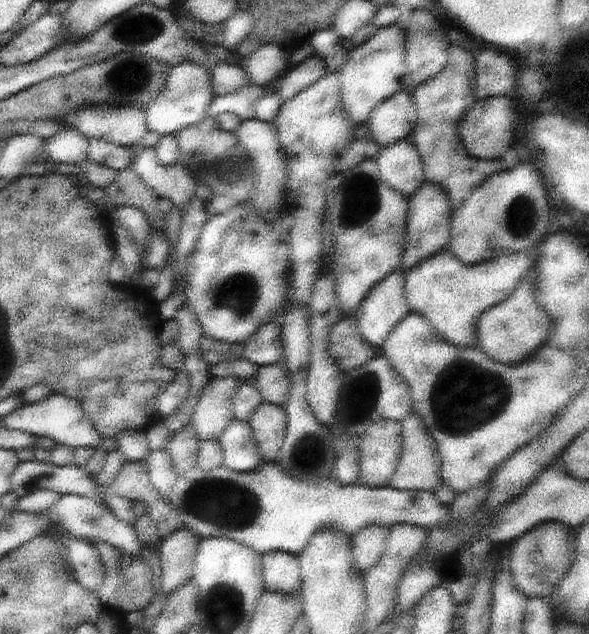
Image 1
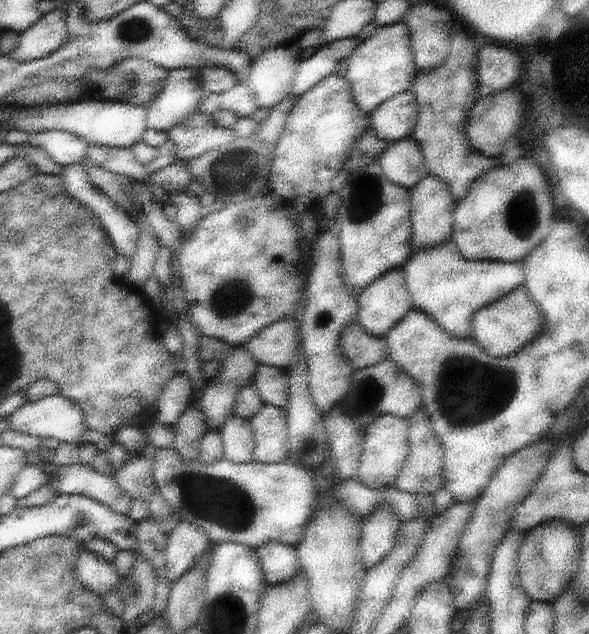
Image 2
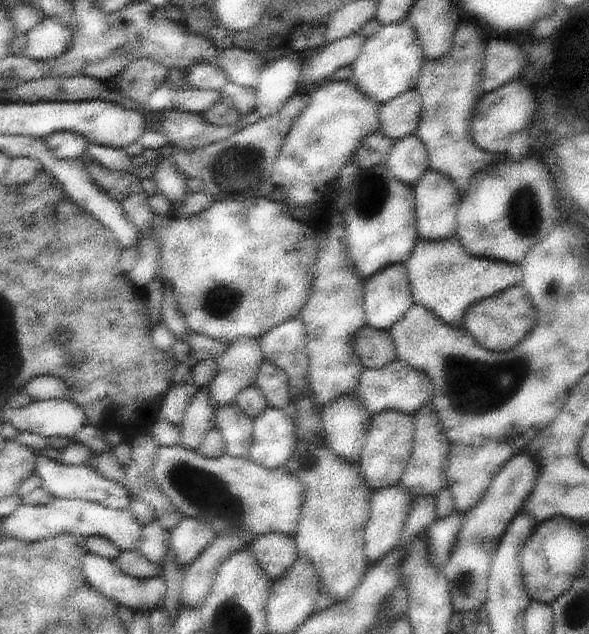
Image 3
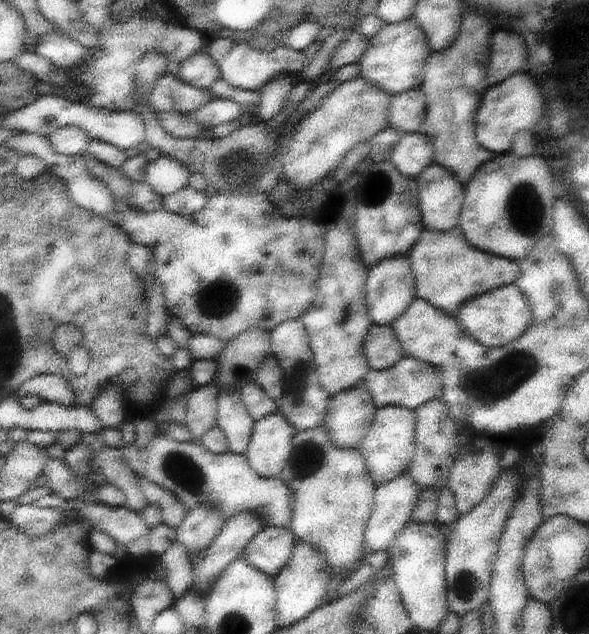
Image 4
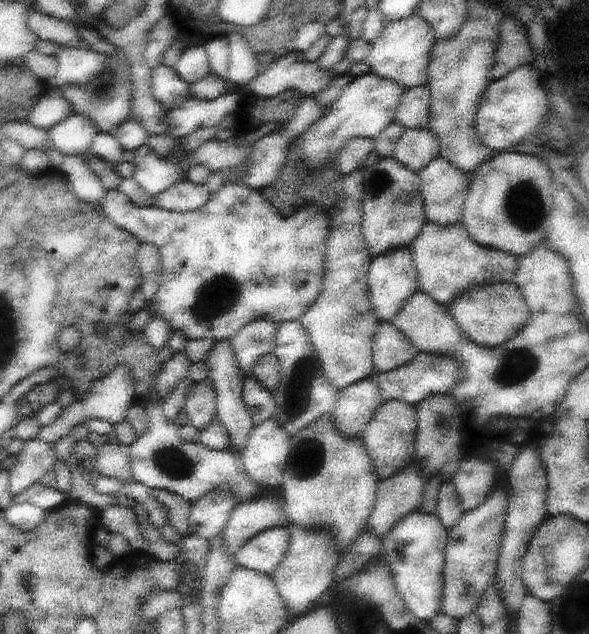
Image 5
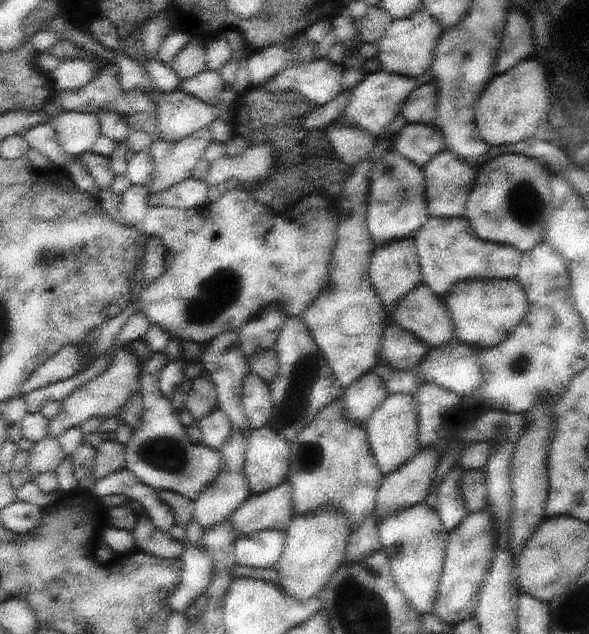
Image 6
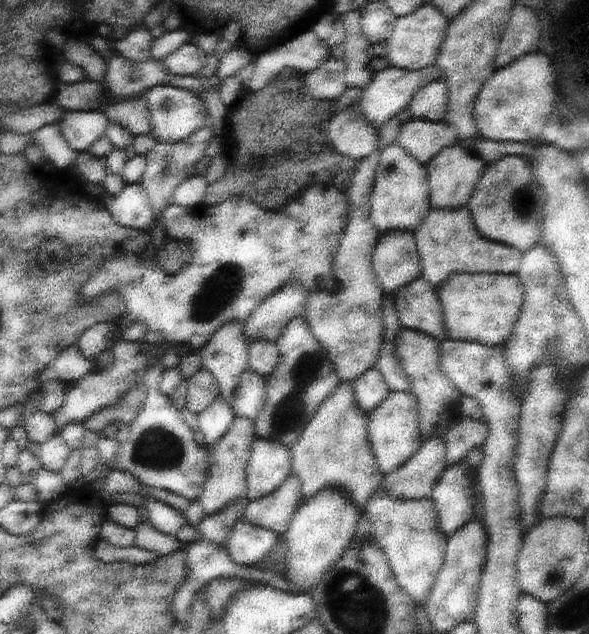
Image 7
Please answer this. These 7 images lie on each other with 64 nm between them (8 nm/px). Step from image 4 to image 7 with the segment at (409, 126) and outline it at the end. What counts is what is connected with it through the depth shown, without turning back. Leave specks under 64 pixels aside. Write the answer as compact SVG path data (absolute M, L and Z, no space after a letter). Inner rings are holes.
M435 80L423 90L419 90L411 102L411 116L417 120L443 122L449 112L451 86L447 80Z

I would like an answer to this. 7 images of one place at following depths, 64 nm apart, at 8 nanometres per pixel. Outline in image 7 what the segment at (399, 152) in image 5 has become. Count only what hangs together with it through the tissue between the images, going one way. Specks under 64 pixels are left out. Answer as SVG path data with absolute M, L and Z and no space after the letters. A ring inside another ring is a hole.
M411 118L407 124L401 124L401 134L397 140L407 152L411 152L421 164L429 164L443 148L453 148L459 144L459 132L449 122L431 122L431 120L417 120Z

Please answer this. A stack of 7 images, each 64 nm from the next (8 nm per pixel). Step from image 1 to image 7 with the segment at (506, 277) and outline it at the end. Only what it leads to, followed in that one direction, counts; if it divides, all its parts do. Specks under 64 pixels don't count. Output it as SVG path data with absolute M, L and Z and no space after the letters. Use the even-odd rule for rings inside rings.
M469 208L459 210L433 210L431 216L419 226L415 232L419 240L419 254L423 258L423 276L435 284L435 288L443 288L449 276L457 272L477 272L477 274L517 274L521 270L523 252L511 248L503 242L491 242L477 234L473 220L469 216Z

